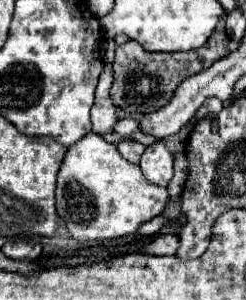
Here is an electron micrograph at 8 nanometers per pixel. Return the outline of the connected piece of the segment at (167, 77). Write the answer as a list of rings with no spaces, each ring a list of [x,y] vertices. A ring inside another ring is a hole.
[[[215,31],[215,35],[207,41],[207,45],[195,49],[195,51],[185,51],[185,53],[147,53],[141,49],[141,61],[139,61],[139,43],[129,41],[121,47],[117,47],[117,57],[115,57],[115,83],[111,87],[111,99],[115,107],[129,115],[145,115],[151,111],[157,111],[165,107],[179,83],[201,69],[207,69],[213,65],[213,61],[223,59],[229,55],[227,49],[229,35],[225,31]]]

